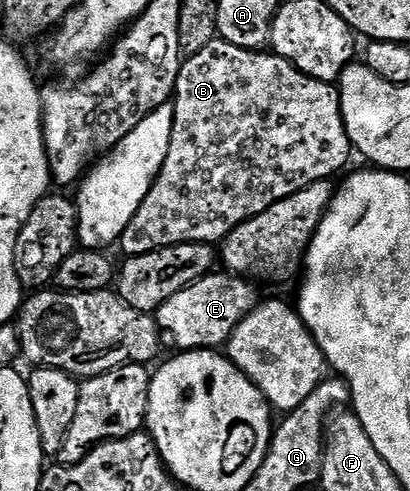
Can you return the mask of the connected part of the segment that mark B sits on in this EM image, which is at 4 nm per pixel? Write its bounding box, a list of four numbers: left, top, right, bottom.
[120,39,352,257]

